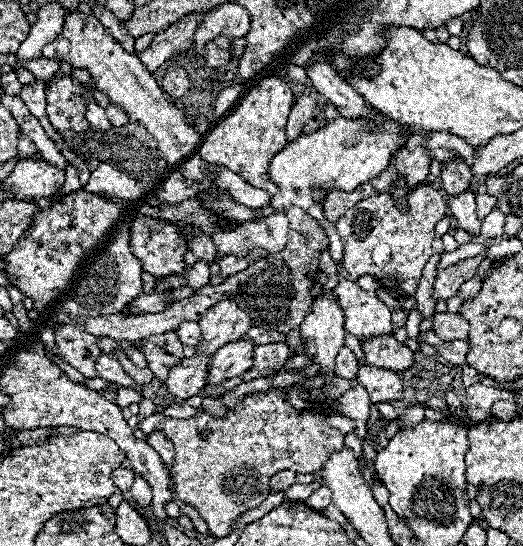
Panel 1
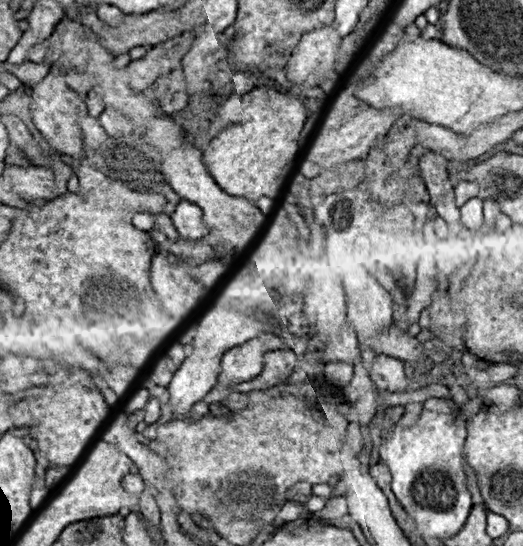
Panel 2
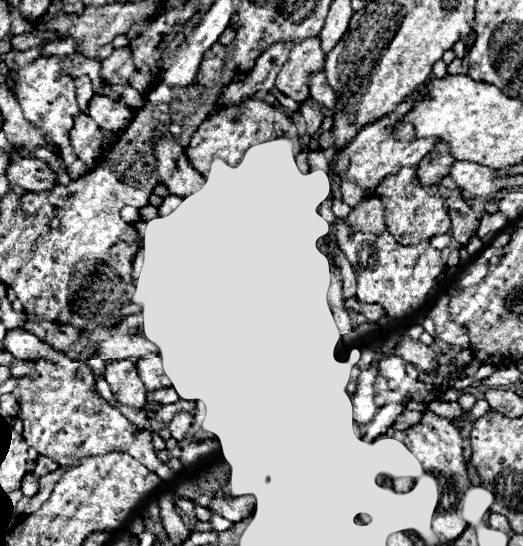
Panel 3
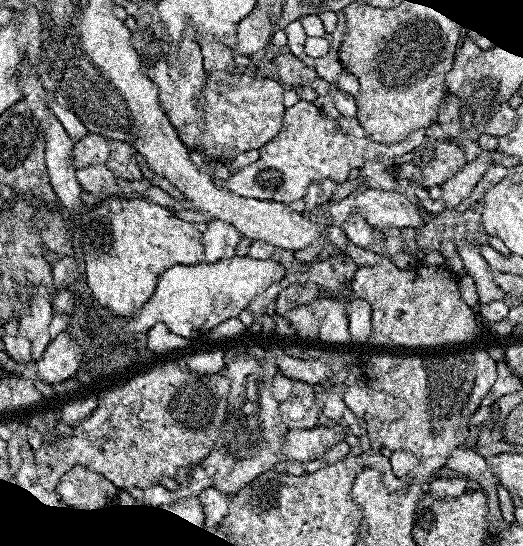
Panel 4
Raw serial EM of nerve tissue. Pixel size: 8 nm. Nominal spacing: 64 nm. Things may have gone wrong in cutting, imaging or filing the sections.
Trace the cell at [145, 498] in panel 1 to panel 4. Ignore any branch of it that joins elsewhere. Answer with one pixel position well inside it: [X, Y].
[476, 466]

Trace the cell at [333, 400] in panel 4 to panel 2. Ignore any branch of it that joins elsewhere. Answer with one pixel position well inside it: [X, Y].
[152, 412]

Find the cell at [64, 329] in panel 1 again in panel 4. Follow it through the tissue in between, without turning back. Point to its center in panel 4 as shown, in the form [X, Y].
[302, 444]

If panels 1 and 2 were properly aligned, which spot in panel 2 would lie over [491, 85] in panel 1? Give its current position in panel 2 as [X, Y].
[469, 73]

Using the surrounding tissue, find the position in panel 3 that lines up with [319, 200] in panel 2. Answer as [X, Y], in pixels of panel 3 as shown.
[347, 239]

